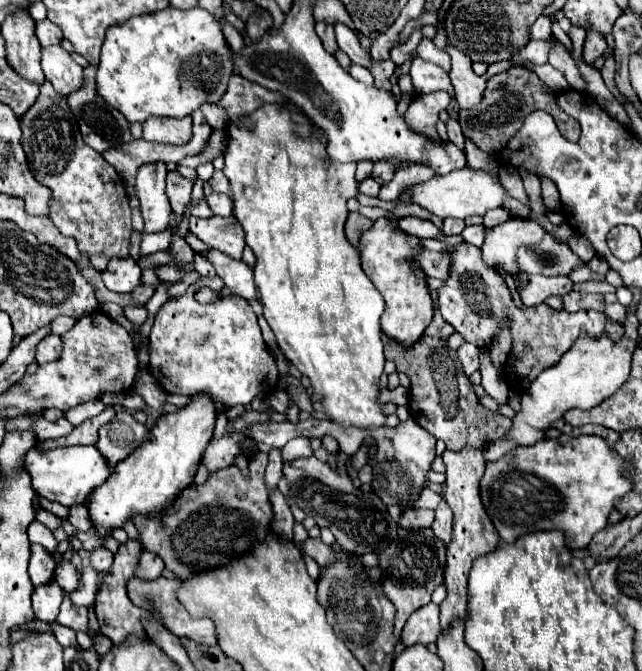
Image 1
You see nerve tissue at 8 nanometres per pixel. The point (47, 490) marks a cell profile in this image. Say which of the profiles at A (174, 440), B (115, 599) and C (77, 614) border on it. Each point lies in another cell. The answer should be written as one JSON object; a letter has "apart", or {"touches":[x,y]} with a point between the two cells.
{"A":{"touches":[102,483]},"B":"apart","C":"apart"}

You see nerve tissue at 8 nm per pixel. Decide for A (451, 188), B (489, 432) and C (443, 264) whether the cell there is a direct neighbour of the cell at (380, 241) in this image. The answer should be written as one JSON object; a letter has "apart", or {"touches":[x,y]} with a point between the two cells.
{"A":"apart","B":{"touches":[399,342]},"C":{"touches":[420,265]}}

